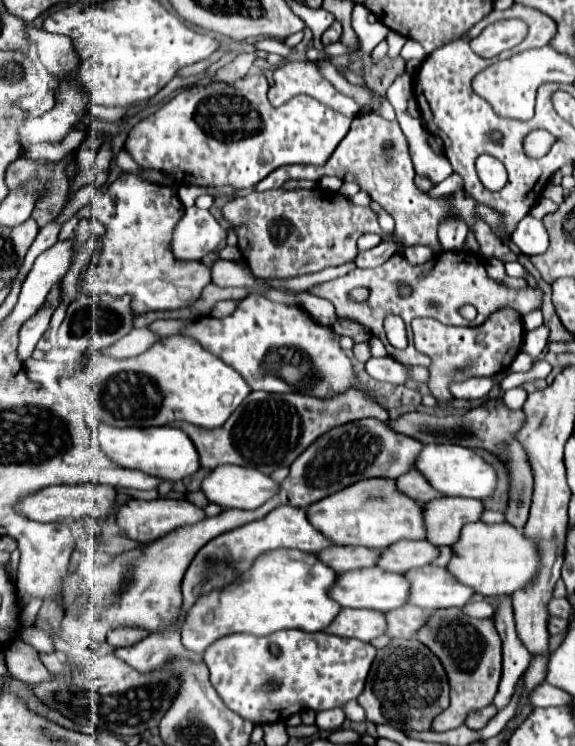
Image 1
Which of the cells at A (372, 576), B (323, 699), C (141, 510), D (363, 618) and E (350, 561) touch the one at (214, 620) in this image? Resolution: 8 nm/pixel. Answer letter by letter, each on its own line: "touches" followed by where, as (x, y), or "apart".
A: touches (328, 592)
B: touches (262, 635)
C: apart
D: touches (333, 619)
E: touches (325, 563)

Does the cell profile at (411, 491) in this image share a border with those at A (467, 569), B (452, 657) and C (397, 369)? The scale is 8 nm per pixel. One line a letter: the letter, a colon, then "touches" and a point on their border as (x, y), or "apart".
A: apart
B: apart
C: apart

